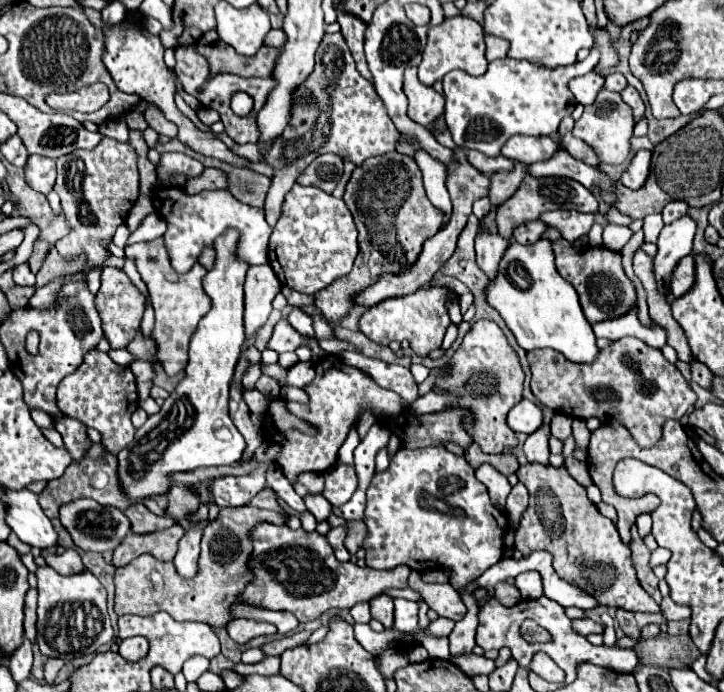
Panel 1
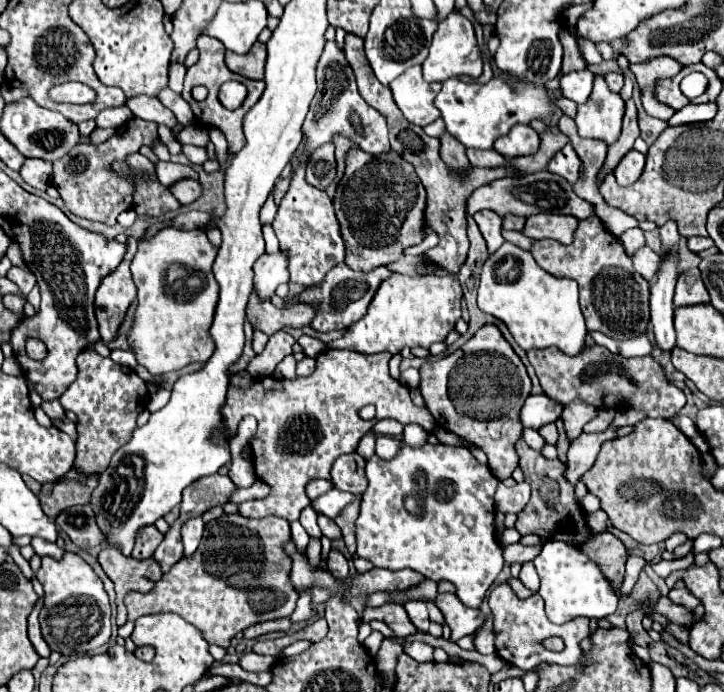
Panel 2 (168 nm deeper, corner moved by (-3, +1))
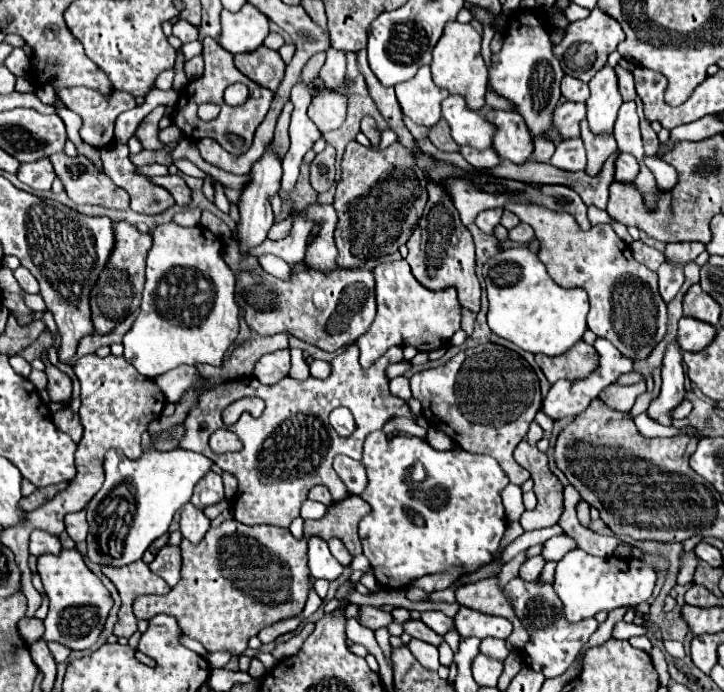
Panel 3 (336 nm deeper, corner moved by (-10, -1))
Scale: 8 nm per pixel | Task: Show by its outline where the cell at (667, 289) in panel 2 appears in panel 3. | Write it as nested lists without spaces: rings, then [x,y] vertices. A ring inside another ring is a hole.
[[[678,339],[670,341],[662,359],[662,389],[660,395],[650,403],[648,417],[663,426],[672,425],[672,417],[668,415],[676,405],[680,405],[684,395],[684,367],[682,367],[682,349],[678,347]]]

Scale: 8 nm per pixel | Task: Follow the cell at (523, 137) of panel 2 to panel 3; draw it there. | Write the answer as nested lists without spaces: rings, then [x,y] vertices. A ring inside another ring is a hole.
[[[490,111],[488,119],[498,127],[494,135],[494,151],[500,159],[510,159],[514,163],[526,163],[534,153],[534,139],[524,119],[512,111]]]

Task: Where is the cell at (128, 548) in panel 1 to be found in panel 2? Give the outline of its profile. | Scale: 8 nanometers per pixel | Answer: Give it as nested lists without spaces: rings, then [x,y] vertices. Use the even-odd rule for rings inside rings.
[[[107,545],[97,555],[99,565],[107,573],[107,577],[115,585],[117,593],[117,625],[123,627],[127,623],[127,609],[123,605],[123,597],[131,591],[149,593],[155,583],[161,579],[161,569],[155,563],[155,559],[147,561],[135,561],[133,557],[123,557],[119,549],[113,545]]]

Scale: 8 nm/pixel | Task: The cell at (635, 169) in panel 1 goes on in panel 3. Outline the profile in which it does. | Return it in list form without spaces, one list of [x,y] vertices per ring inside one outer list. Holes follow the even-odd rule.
[[[620,153],[618,161],[616,161],[616,179],[622,183],[634,183],[638,173],[640,173],[638,159],[630,153]]]

